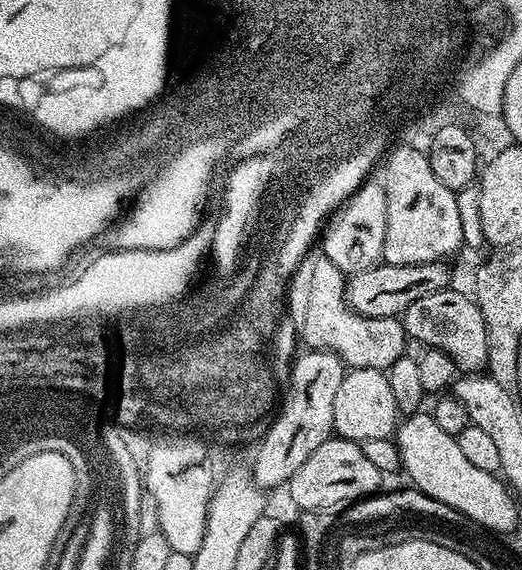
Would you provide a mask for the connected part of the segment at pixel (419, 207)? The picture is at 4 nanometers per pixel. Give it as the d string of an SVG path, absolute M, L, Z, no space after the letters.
M397 146L385 155L386 171L380 175L388 200L388 232L384 234L382 262L387 266L419 266L449 259L449 254L464 246L458 195L440 184L429 157L421 154L417 146Z

